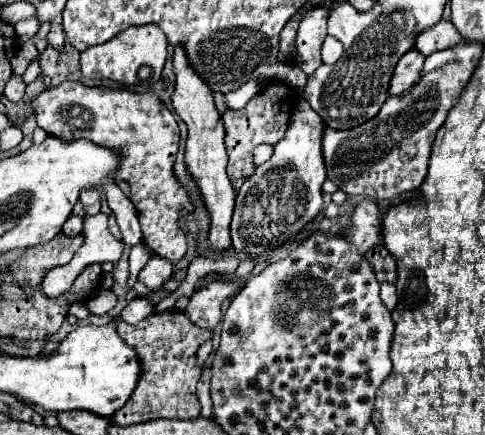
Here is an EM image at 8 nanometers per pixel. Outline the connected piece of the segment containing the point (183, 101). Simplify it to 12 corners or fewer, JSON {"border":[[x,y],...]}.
{"border":[[175,46],[173,110],[187,124],[185,162],[227,250],[235,190],[213,92]]}

